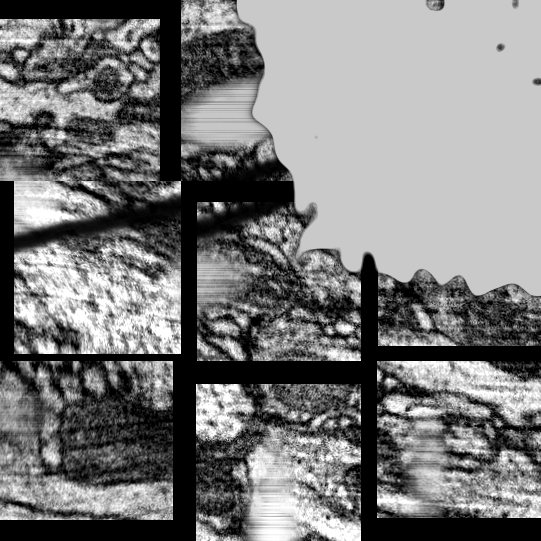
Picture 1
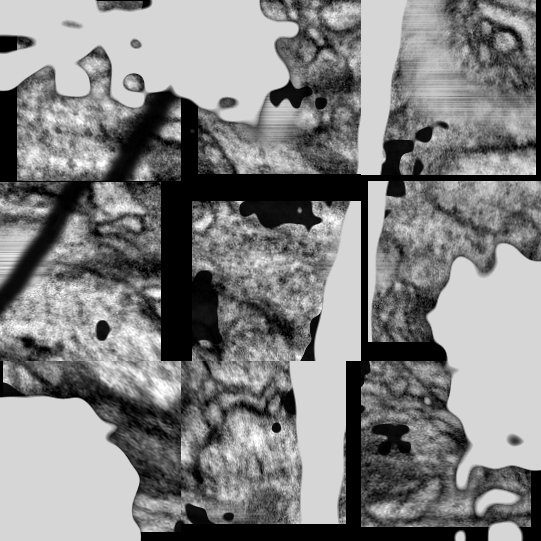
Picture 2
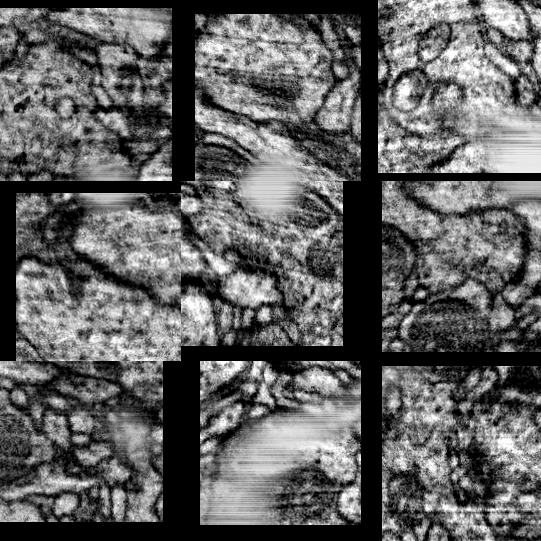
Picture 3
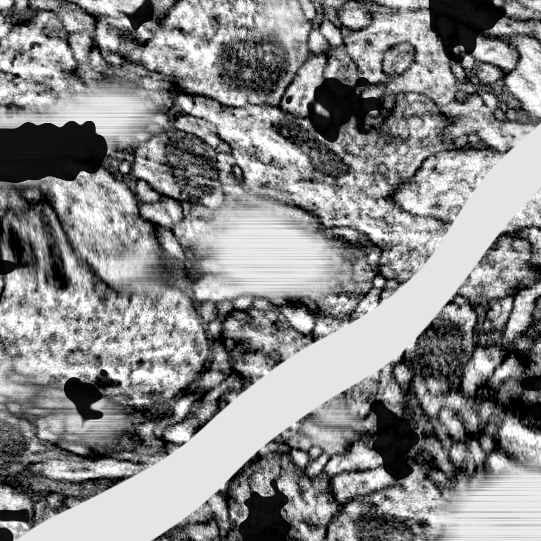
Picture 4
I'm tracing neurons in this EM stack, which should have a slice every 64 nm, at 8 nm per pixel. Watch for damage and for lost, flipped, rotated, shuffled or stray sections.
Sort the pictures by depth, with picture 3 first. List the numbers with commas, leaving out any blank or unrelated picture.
3, 4, 2, 1

